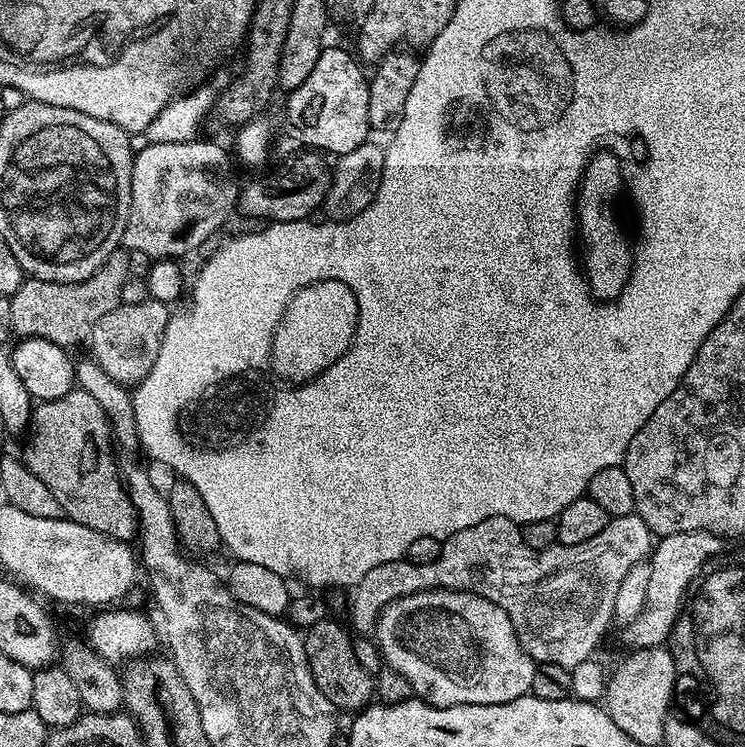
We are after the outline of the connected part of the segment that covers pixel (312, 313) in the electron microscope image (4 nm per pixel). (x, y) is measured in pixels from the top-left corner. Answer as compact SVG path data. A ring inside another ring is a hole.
M337 280L307 284L285 303L282 318L272 335L271 371L276 371L281 376L279 379L289 385L304 384L346 354L355 329L356 298L345 284Z

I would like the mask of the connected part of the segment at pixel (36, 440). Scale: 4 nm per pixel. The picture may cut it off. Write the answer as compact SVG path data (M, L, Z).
M77 386L62 398L37 403L28 422L27 436L28 445L24 448L24 454L22 453L22 461L25 467L46 484L50 493L58 498L67 519L82 526L90 526L90 530L98 530L103 536L115 540L128 542L137 535L139 524L136 520L136 511L120 479L117 453L112 453L112 425L108 423L102 406L98 406L98 402L91 394L86 394L86 390Z

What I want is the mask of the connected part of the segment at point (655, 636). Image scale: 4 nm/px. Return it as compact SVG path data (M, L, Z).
M690 530L682 534L670 534L655 541L654 551L650 557L652 565L649 592L646 594L645 606L633 621L623 629L624 640L629 649L658 648L667 645L668 635L680 616L680 607L685 607L686 597L699 577L703 567L714 556L721 555L721 537L712 532Z

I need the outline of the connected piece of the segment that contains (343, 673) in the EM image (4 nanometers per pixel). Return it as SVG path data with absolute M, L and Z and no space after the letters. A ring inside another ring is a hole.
M333 618L312 625L303 635L304 649L311 668L311 676L324 696L339 709L357 712L369 707L375 699L375 679L370 672L368 674L364 670L356 658L351 631L346 626L345 628Z

